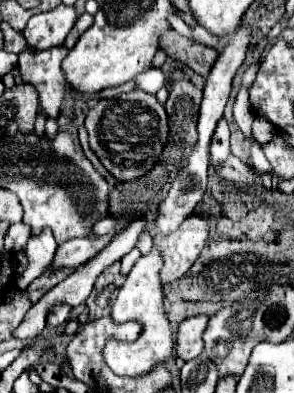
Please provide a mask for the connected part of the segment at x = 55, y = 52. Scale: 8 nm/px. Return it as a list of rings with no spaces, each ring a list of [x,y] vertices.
[[[27,46],[19,54],[19,72],[25,82],[53,82],[63,80],[61,74],[61,62],[63,54],[69,50],[65,46],[55,46],[47,50],[37,50],[33,46]]]

